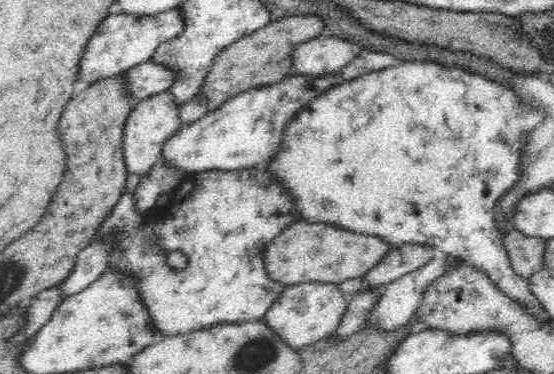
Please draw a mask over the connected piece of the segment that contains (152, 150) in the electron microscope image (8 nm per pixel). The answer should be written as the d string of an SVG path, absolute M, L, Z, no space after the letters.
M168 91L140 100L127 116L123 130L123 154L128 174L143 176L161 160L163 143L174 135L183 123L179 116L179 105Z

